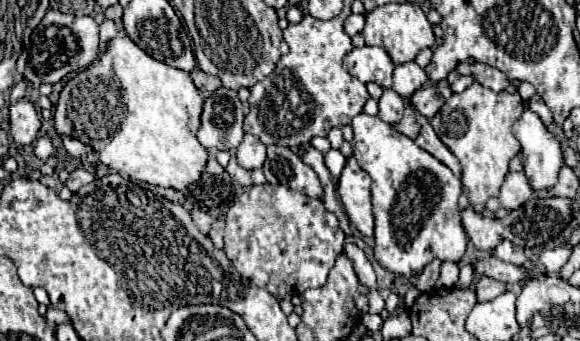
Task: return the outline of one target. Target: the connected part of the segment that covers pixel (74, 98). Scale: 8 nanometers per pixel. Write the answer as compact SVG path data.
M120 34L106 54L66 82L54 112L54 128L90 144L102 164L134 182L184 190L200 180L208 162L208 150L196 138L202 104L204 98L188 72L150 58Z

